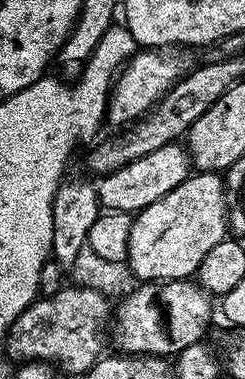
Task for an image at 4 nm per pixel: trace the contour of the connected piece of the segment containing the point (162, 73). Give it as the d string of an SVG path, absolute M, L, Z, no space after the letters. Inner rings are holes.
M140 50L125 63L115 77L108 97L107 123L127 126L145 116L154 105L180 81L187 72L192 71L193 53L188 50Z

